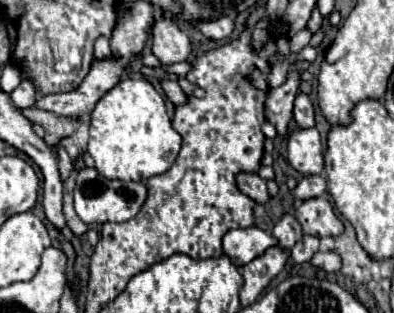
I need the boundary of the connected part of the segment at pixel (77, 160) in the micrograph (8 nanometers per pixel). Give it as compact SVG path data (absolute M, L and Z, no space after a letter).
M85 114L82 119L81 128L72 137L61 140L63 148L65 148L67 154L71 156L73 166L75 166L77 170L83 168L83 154L86 152L89 140L90 120L90 114Z

